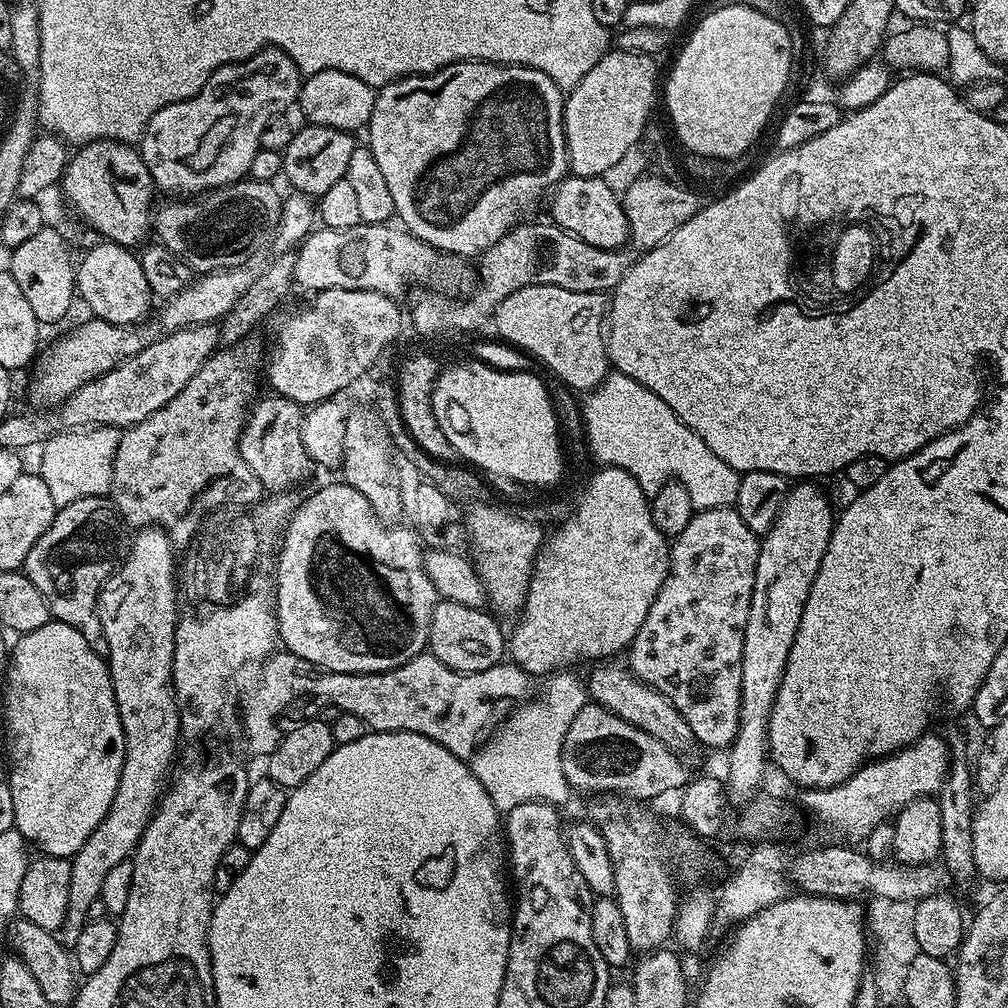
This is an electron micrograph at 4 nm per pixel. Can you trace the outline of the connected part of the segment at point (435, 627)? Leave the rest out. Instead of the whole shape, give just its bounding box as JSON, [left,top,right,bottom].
[427,599,506,672]

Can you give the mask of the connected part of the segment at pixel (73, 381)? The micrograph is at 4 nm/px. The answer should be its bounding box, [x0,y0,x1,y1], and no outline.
[28,318,154,410]

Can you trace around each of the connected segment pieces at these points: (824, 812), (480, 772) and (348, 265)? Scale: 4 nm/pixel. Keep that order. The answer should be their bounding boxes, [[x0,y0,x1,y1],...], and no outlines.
[[799,735,948,842],[470,671,590,814],[293,224,468,298]]

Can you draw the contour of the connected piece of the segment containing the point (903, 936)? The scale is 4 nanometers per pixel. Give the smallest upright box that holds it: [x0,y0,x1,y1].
[866,897,919,1003]

